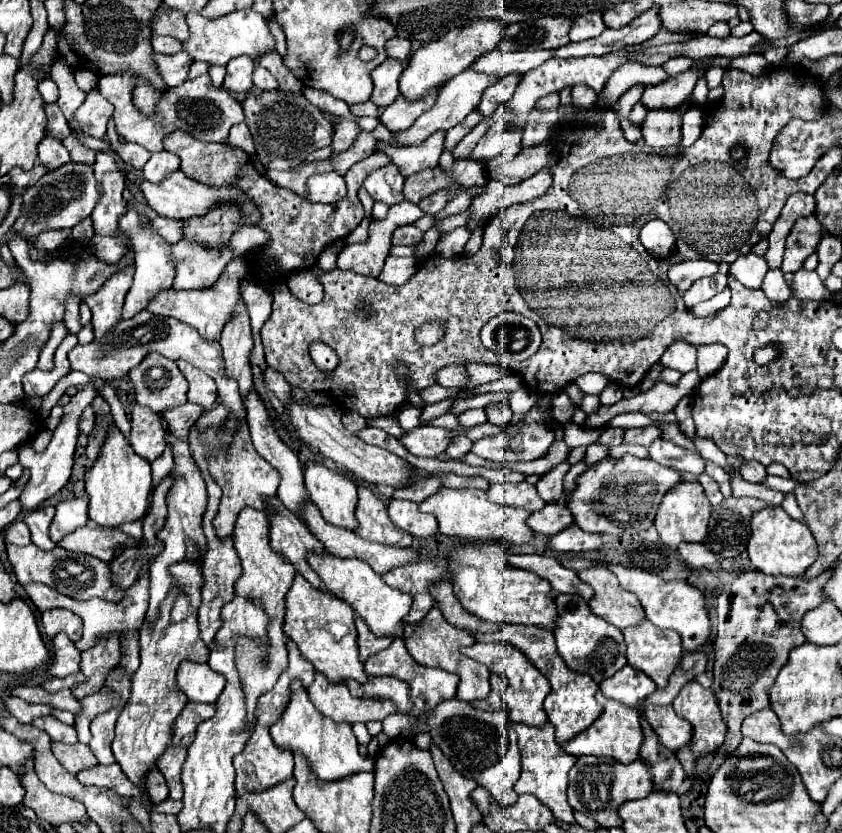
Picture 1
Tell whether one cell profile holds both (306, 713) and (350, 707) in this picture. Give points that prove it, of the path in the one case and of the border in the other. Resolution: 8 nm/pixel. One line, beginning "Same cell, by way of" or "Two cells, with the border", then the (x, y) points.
Two cells, with the border (307, 689), (308, 696), (310, 697), (312, 704), (324, 716), (331, 718), (334, 722), (337, 723), (348, 723), (352, 725)

